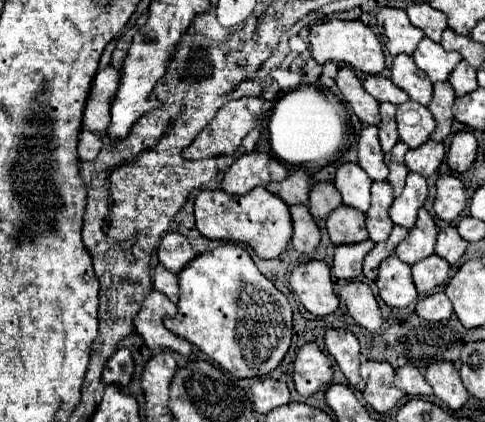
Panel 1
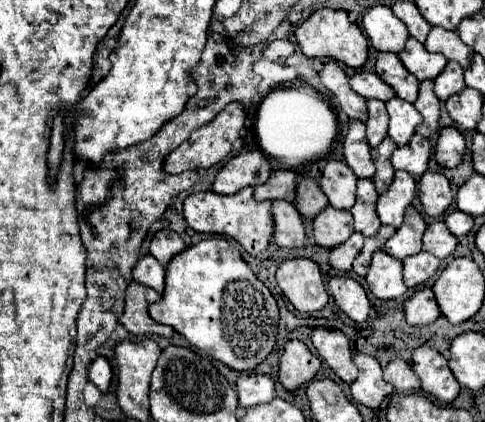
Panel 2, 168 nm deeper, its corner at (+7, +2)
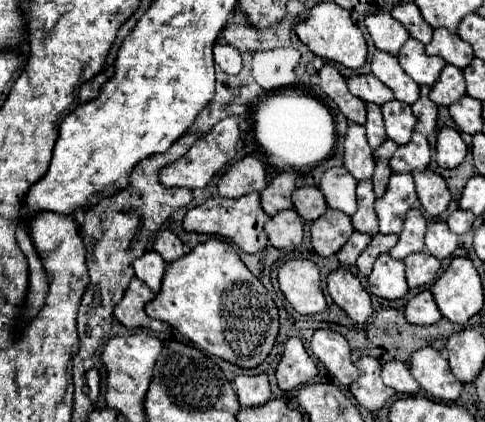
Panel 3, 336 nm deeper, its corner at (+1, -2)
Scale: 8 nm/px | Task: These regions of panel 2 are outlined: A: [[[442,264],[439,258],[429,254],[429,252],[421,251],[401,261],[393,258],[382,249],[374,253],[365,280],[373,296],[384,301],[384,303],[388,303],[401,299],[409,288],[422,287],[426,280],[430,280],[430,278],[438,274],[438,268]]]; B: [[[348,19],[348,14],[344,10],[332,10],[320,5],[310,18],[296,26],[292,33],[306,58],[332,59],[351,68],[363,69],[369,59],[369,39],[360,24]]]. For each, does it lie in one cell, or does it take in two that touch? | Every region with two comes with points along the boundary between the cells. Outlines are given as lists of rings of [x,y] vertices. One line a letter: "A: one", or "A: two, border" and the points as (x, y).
A: two, border (403, 261), (402, 279), (408, 288)
B: one

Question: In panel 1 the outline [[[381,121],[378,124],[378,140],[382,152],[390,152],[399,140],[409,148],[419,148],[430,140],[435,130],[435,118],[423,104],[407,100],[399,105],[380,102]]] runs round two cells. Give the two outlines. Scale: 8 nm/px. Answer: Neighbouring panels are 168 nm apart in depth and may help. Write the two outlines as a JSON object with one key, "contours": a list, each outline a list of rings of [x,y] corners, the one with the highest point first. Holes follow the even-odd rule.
{"contours":[[[[407,100],[396,105],[396,121],[399,139],[408,144],[409,148],[419,148],[430,140],[435,130],[435,118],[423,104],[415,100]]],[[[380,102],[379,111],[381,121],[378,124],[378,140],[382,152],[390,152],[400,140],[396,121],[396,104]]]]}

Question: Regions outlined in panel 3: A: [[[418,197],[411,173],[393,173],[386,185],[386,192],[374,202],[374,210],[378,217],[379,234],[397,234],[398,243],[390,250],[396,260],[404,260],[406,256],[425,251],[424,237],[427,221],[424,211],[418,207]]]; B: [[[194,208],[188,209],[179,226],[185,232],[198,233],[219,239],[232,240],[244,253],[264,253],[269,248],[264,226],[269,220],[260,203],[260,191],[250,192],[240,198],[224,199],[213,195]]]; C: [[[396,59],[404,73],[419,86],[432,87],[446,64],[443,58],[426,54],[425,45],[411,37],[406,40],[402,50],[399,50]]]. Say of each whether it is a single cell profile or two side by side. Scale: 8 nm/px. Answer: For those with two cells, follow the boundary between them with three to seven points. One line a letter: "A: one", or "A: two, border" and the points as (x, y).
A: two, border (417, 206), (413, 206), (405, 214), (399, 235)
B: one
C: one

